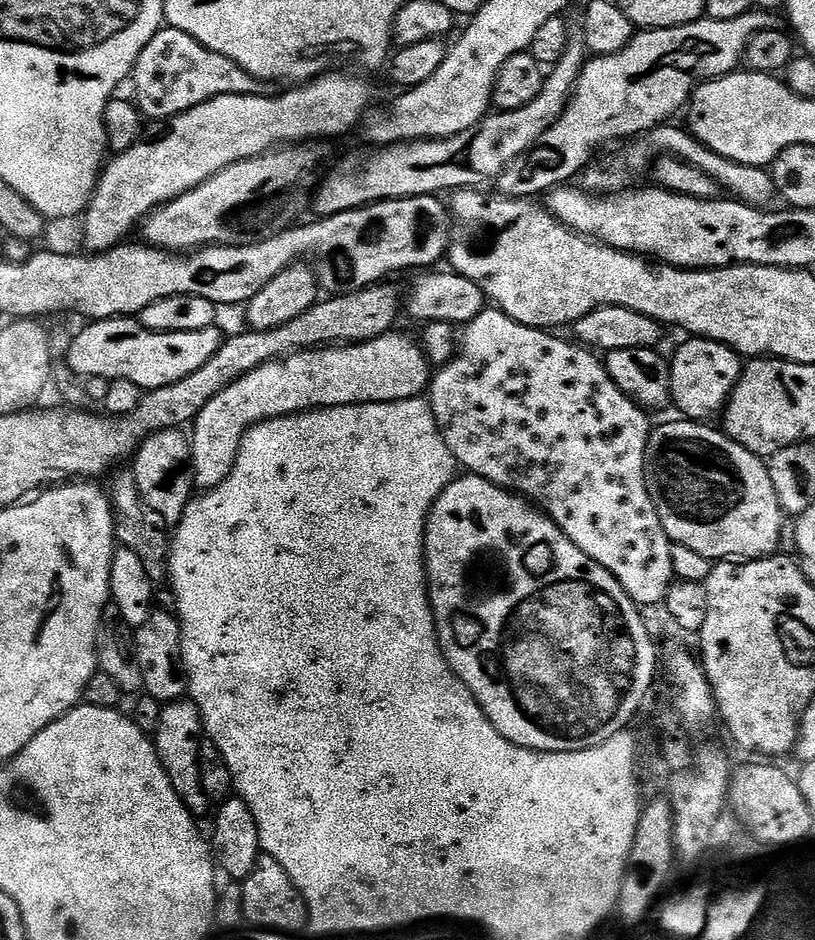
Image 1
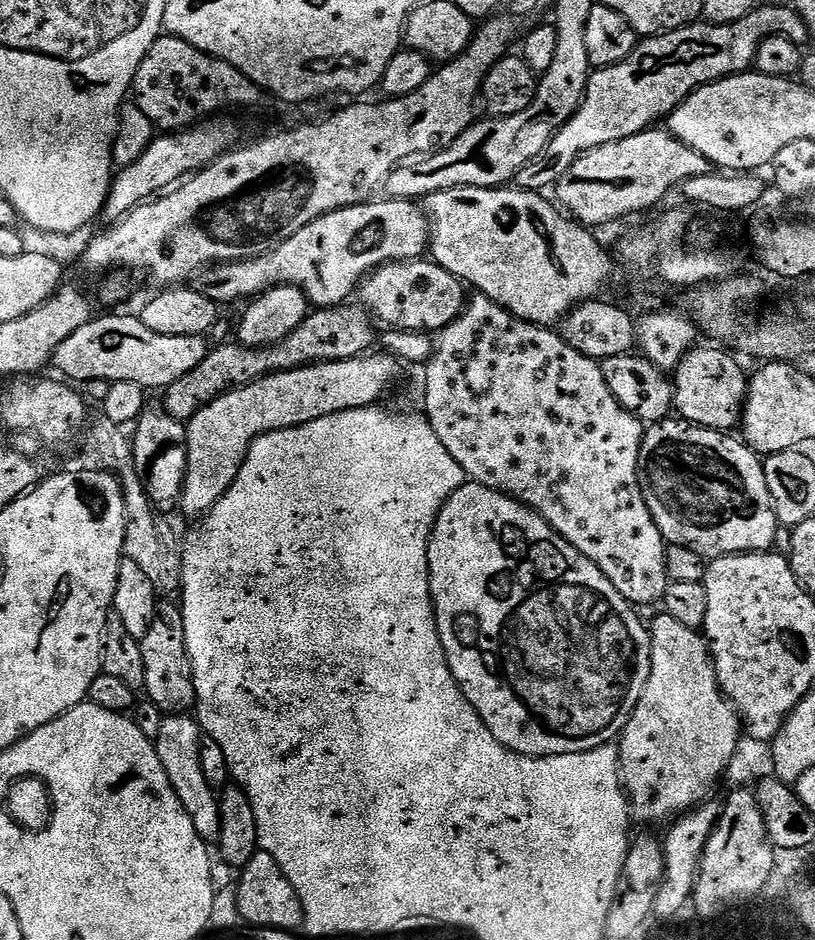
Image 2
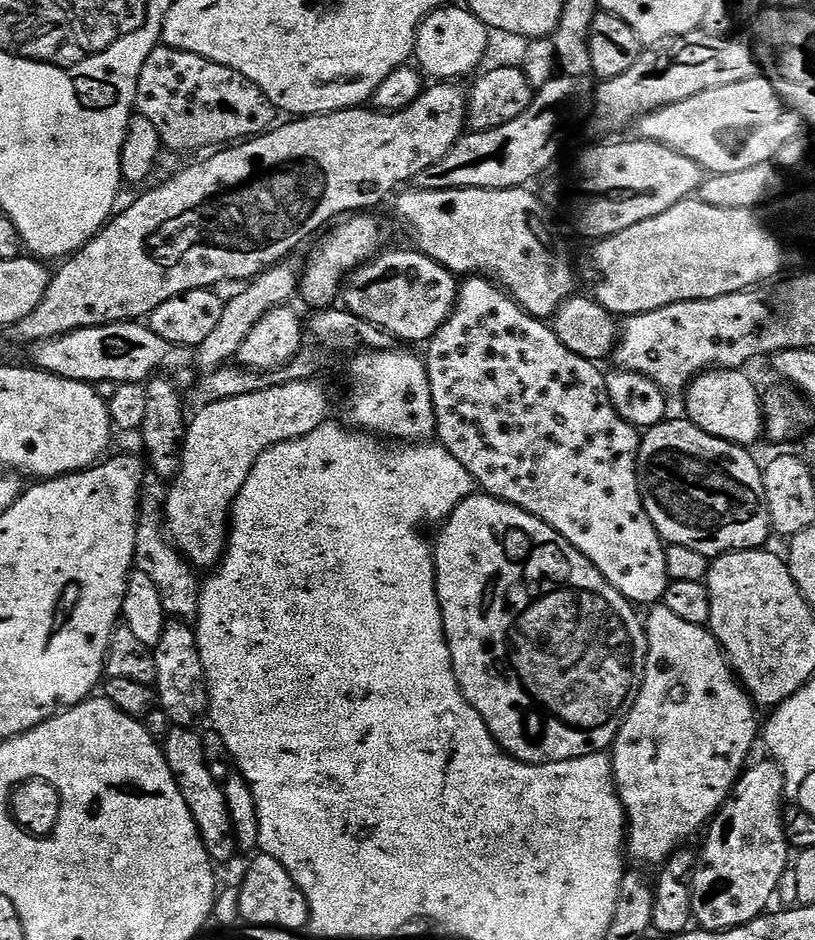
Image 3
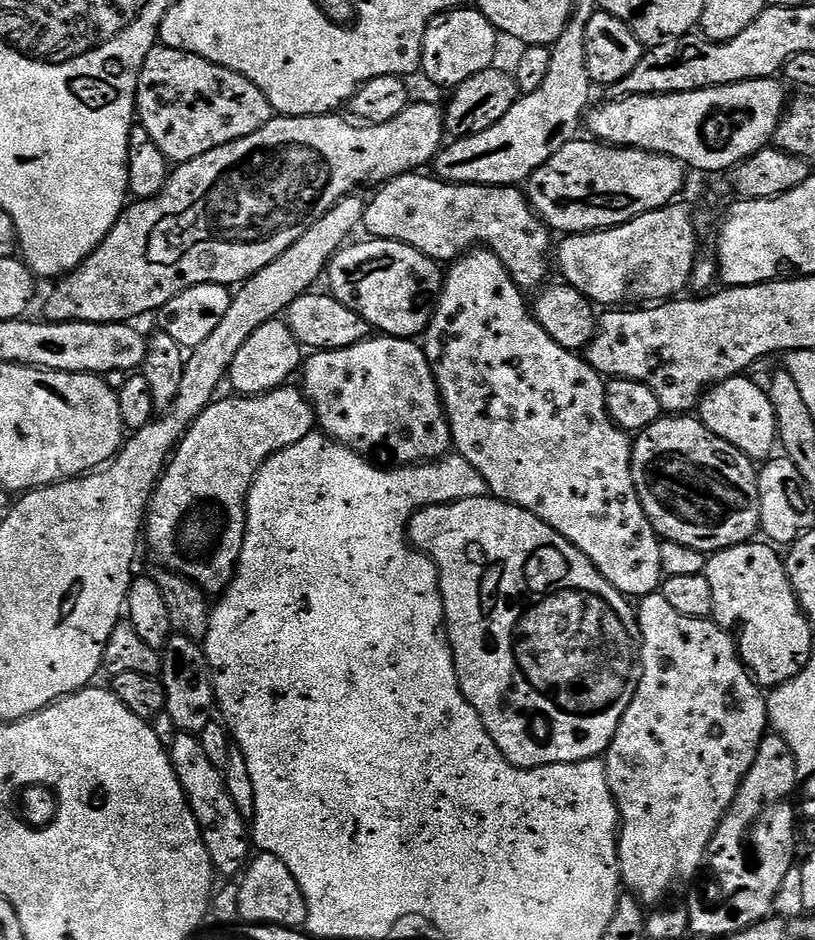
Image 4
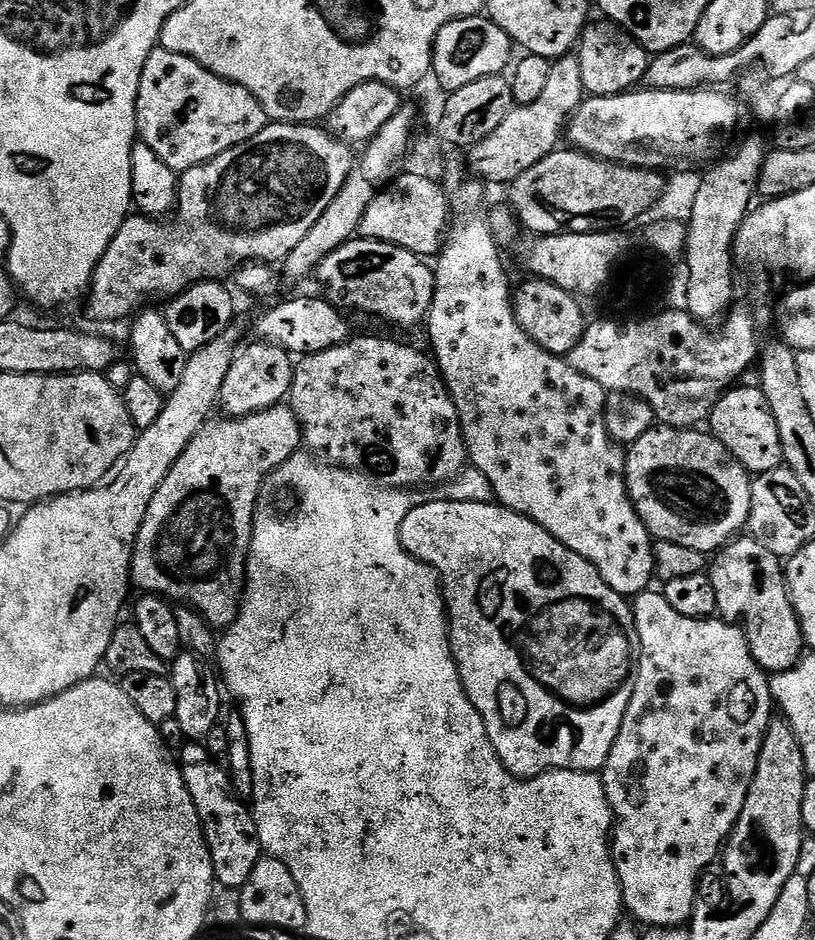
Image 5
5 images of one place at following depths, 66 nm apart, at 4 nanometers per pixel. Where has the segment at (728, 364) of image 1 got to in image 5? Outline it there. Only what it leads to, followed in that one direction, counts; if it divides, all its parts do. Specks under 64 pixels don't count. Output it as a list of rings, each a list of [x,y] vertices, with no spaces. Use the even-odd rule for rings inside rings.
[[[758,386],[740,387],[729,388],[713,406],[710,431],[749,473],[759,474],[779,468],[784,464],[782,438],[778,438],[778,422],[774,414],[770,414],[770,406],[766,402],[764,392]]]

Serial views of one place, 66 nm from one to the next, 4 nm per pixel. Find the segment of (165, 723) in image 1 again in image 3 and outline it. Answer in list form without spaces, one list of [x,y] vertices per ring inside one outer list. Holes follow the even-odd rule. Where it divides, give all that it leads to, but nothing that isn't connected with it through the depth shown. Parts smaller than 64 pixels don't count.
[[[179,726],[169,727],[168,737],[162,740],[164,757],[178,782],[178,790],[182,790],[182,798],[186,798],[186,806],[190,806],[190,814],[194,814],[194,822],[198,826],[198,834],[206,846],[209,856],[213,861],[228,860],[232,855],[237,855],[238,845],[232,831],[230,810],[226,806],[226,794],[221,781],[216,780],[213,765],[206,762],[201,733],[192,728]]]

